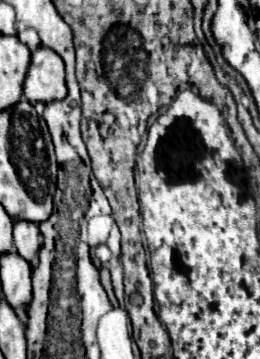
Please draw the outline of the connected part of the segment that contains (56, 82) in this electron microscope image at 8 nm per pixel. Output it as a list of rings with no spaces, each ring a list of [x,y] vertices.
[[[38,46],[32,52],[22,90],[30,102],[64,100],[66,82],[64,82],[62,58],[54,50],[46,48],[46,46]]]

